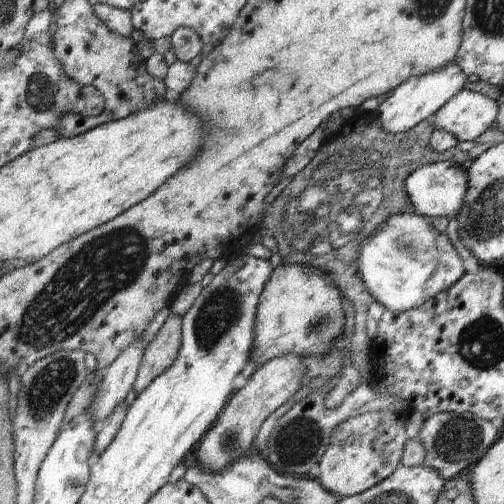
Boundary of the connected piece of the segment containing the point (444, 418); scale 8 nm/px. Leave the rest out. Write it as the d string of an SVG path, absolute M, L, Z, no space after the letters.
M445 412L424 420L417 439L426 451L424 466L434 469L444 479L467 474L469 469L481 459L496 442L502 429L492 425L492 421L481 419L472 413Z

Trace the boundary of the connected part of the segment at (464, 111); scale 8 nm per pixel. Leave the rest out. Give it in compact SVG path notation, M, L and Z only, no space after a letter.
M463 88L433 114L431 121L434 129L452 133L460 142L476 140L494 124L498 111L496 100Z

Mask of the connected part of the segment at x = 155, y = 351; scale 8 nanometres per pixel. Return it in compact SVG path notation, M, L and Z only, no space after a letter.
M170 314L163 326L143 352L133 390L140 394L176 360L181 343L182 316Z

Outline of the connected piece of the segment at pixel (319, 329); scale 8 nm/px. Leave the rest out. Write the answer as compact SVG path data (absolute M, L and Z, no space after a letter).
M280 265L272 271L264 285L255 314L255 334L251 346L250 360L263 365L274 357L288 354L319 355L342 337L345 317L342 292L335 285L333 278L323 270L306 265Z

